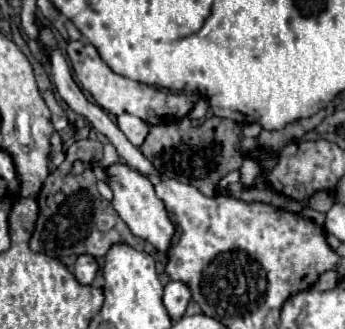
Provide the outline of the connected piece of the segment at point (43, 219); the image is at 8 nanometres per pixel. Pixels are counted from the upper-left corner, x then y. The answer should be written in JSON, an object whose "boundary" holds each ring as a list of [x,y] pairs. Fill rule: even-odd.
{"boundary":[[[78,140],[66,150],[66,160],[46,178],[46,182],[44,182],[44,186],[36,198],[38,206],[40,206],[40,214],[38,214],[36,230],[34,230],[32,240],[30,240],[30,250],[42,252],[42,254],[52,256],[52,258],[64,258],[70,254],[92,254],[92,256],[100,258],[114,244],[128,244],[134,250],[144,250],[144,240],[132,236],[128,226],[120,220],[120,216],[116,216],[116,210],[112,208],[112,204],[100,196],[96,182],[98,182],[98,178],[104,176],[104,172],[100,166],[96,170],[90,168],[92,158],[102,160],[102,144],[98,140]],[[74,160],[82,160],[88,164],[88,170],[82,176],[70,176],[68,174]],[[100,214],[116,216],[118,218],[116,226],[108,232],[98,230],[96,220]]]}

